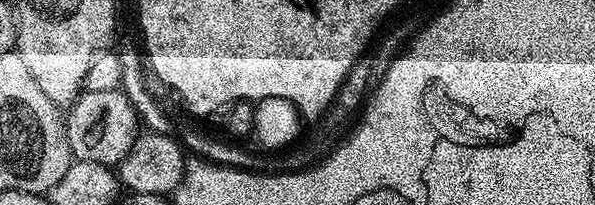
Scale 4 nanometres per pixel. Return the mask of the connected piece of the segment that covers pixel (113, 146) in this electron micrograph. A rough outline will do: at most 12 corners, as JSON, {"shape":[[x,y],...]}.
{"shape":[[120,89],[82,90],[64,121],[74,160],[121,164],[139,134]]}

